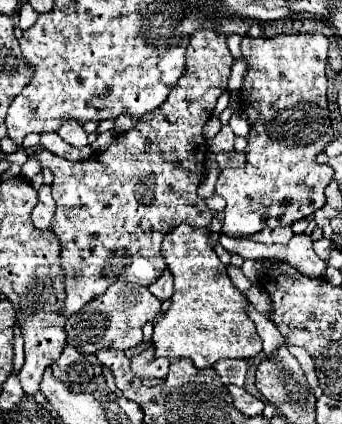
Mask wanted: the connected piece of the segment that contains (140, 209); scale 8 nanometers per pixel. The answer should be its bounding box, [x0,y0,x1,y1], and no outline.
[33,28,233,318]

